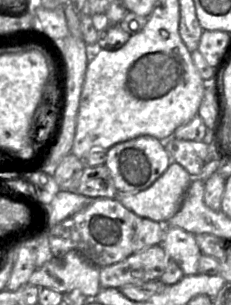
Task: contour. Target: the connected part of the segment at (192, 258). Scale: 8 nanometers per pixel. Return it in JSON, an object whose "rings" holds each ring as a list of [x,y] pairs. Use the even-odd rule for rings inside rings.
{"rings":[[[166,227],[162,247],[168,257],[174,260],[184,275],[197,275],[198,263],[202,255],[195,235],[178,227]]]}

